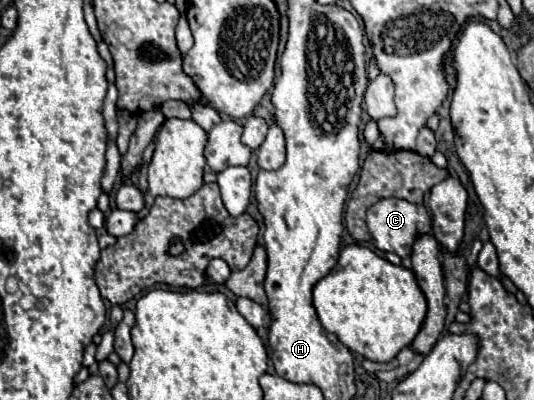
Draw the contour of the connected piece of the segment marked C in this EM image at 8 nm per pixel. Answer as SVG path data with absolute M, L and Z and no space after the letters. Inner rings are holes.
M385 198L385 200L379 200L377 204L373 204L367 210L367 226L369 226L369 232L373 236L375 246L379 250L395 252L401 258L411 256L413 244L419 236L431 234L431 218L429 218L429 212L425 210L425 206L411 204L411 202L399 200L399 198Z

